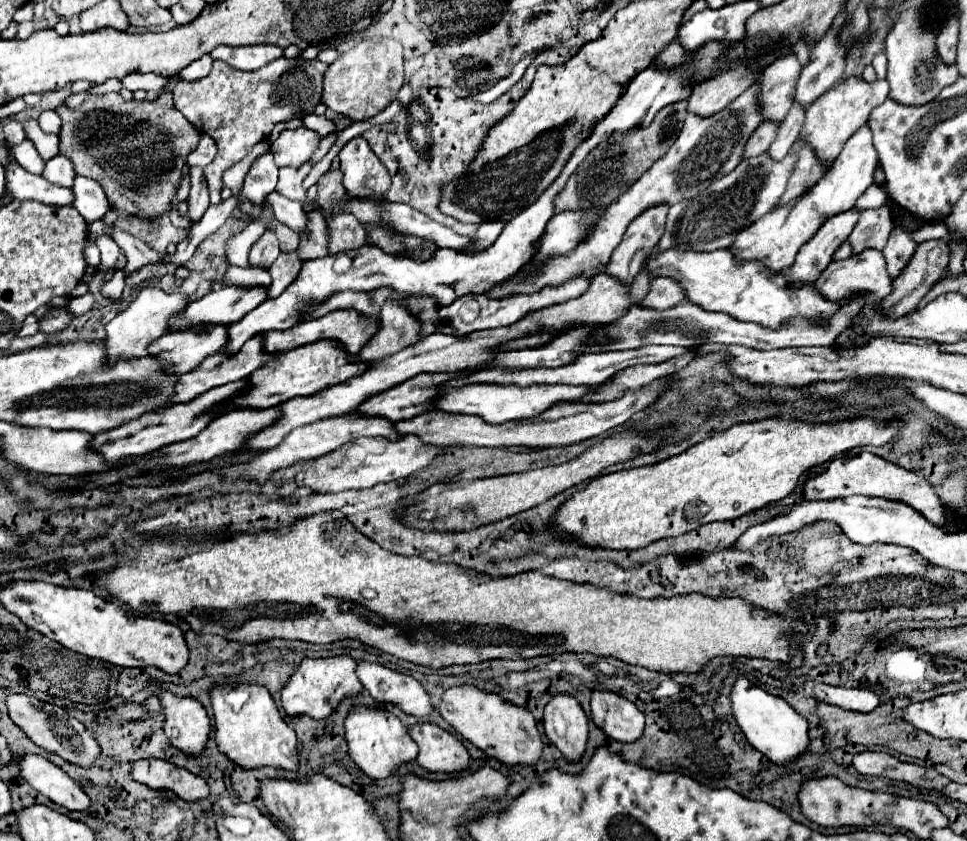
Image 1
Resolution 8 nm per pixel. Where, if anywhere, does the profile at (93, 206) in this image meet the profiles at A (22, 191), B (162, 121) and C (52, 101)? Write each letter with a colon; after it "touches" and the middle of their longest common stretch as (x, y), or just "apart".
A: touches (73, 194)
B: touches (101, 188)
C: apart

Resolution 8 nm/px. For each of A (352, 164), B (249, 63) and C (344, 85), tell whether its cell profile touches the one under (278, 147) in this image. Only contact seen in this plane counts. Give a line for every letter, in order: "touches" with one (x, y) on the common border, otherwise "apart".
A: apart
B: apart
C: apart

